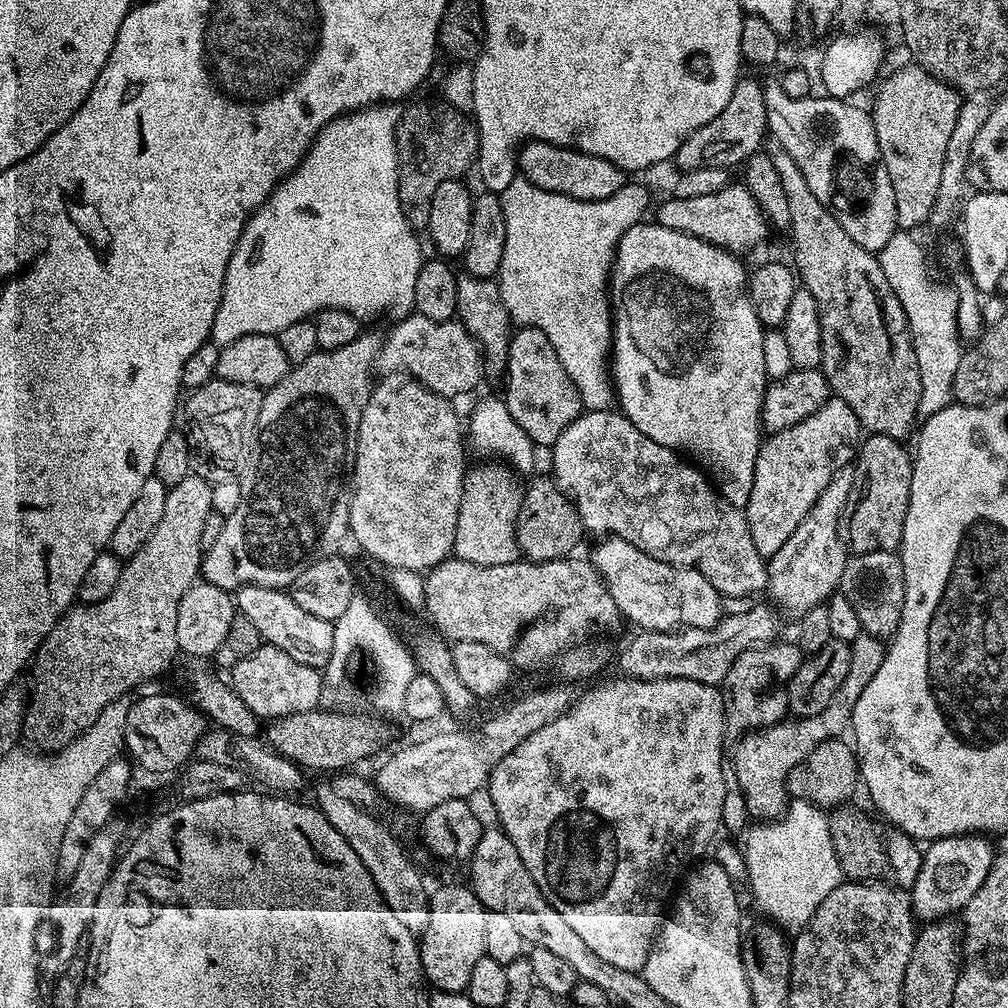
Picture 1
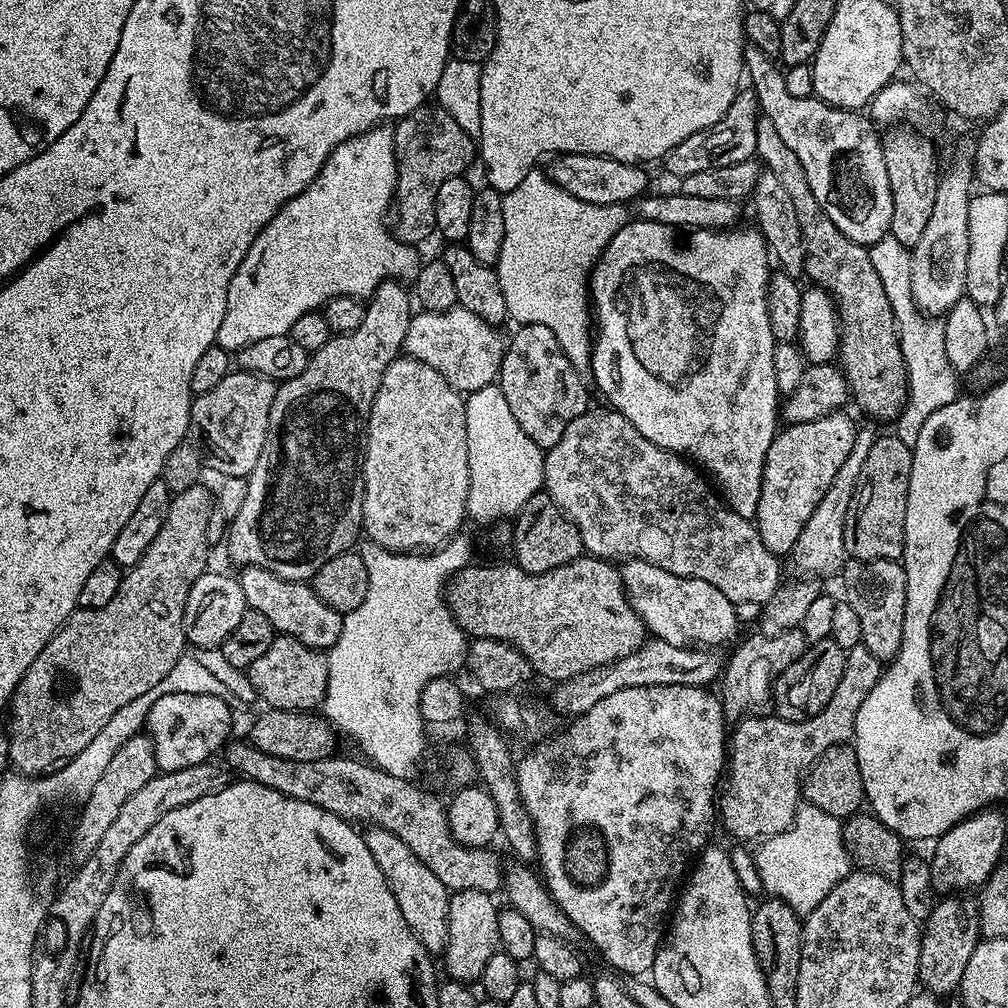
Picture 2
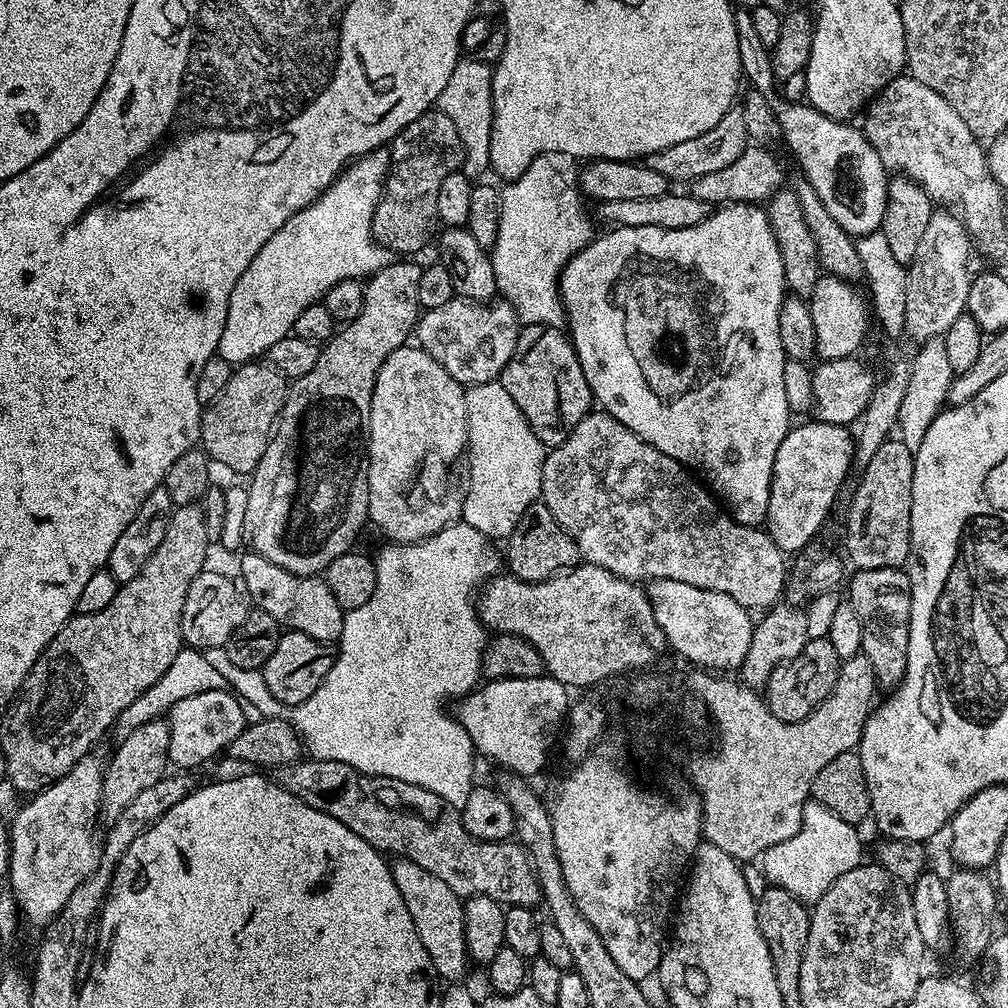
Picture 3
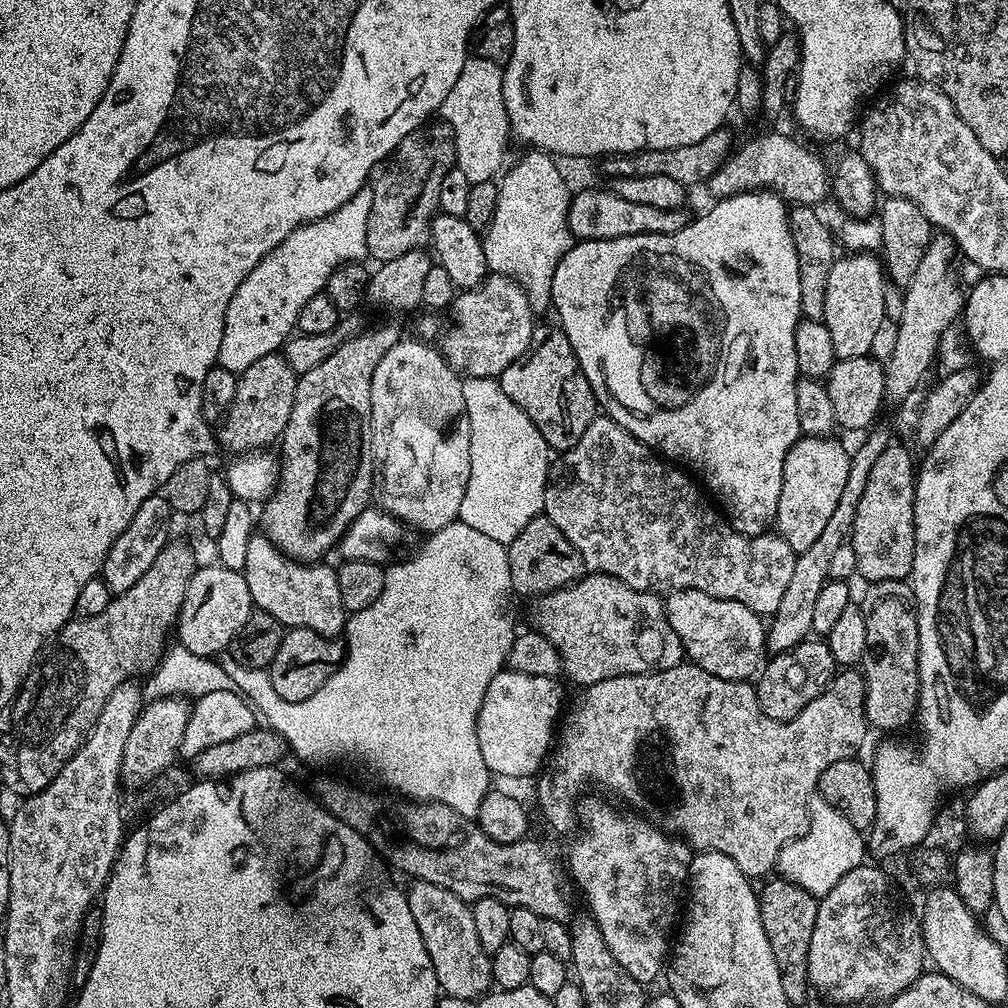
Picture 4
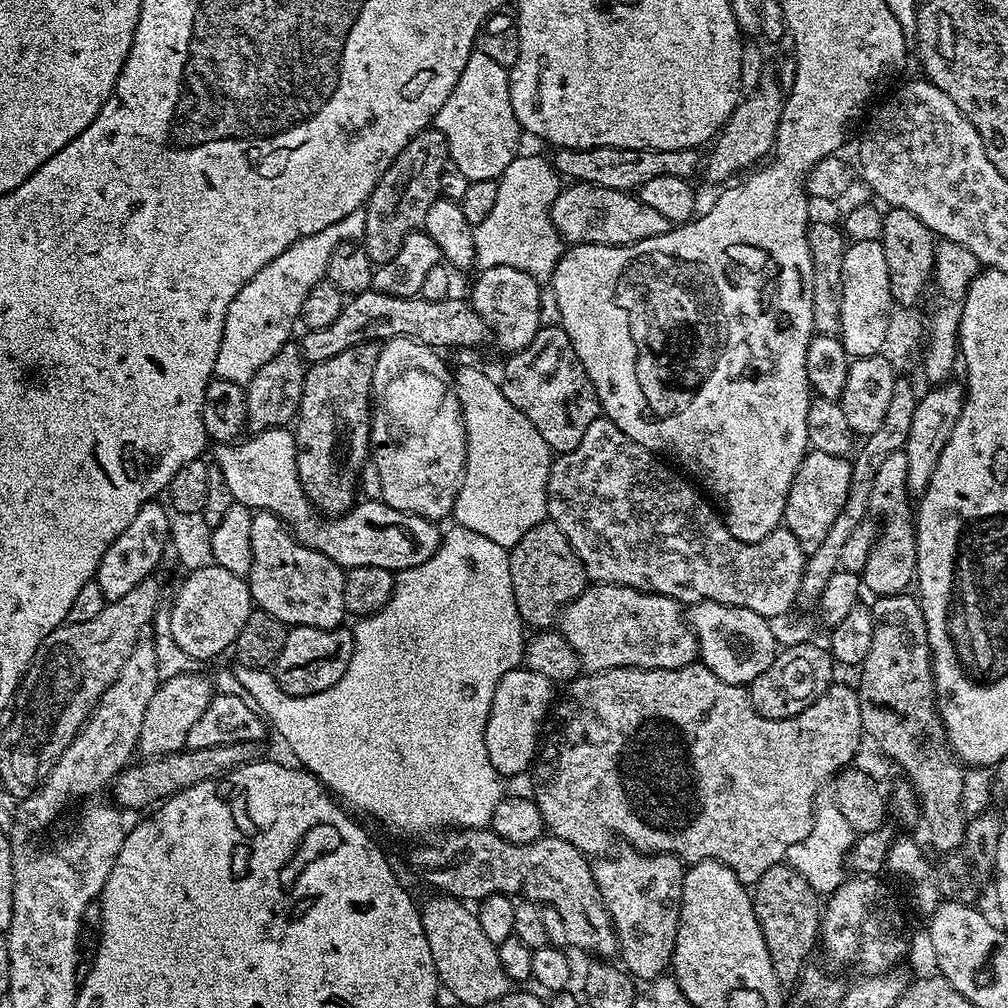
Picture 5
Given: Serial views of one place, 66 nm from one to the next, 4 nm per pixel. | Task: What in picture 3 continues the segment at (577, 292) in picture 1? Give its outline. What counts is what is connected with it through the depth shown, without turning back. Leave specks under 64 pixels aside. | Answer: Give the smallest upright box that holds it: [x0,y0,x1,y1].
[490,155,594,328]

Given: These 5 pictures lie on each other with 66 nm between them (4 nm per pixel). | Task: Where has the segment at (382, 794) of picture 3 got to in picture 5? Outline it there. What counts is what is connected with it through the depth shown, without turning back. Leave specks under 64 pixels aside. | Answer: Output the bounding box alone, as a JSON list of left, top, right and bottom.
[412,828,617,958]

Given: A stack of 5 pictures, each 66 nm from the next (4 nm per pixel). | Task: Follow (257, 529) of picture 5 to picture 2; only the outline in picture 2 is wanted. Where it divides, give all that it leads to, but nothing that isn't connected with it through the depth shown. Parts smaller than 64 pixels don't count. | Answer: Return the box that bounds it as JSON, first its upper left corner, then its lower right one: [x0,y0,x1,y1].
[238,566,344,650]

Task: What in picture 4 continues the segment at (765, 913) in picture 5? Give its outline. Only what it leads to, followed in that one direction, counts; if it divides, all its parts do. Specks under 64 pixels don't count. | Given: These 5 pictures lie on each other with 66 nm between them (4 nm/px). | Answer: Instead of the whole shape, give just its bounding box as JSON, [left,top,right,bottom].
[758,878,818,1006]

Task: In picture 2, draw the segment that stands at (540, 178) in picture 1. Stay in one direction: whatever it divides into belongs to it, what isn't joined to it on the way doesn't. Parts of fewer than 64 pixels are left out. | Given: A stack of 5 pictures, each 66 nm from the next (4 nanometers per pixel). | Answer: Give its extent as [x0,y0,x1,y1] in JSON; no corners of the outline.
[546,152,649,206]

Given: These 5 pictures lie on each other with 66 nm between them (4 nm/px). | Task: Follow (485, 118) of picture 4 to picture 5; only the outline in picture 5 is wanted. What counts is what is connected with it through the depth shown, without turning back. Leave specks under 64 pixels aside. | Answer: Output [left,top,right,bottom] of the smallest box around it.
[433,50,522,183]

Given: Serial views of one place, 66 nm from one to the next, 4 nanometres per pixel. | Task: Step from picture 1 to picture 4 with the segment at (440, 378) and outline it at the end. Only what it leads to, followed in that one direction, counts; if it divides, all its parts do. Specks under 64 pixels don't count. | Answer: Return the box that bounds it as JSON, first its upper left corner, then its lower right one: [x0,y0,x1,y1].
[438,274,534,378]

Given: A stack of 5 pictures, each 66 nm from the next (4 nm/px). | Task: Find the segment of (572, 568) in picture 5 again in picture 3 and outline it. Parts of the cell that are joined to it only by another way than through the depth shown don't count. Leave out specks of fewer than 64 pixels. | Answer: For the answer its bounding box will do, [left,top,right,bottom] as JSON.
[506,502,582,582]

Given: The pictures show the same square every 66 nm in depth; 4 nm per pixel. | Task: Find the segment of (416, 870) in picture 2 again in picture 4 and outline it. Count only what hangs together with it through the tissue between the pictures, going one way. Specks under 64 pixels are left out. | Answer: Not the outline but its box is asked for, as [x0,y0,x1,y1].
[406,879,493,1002]

